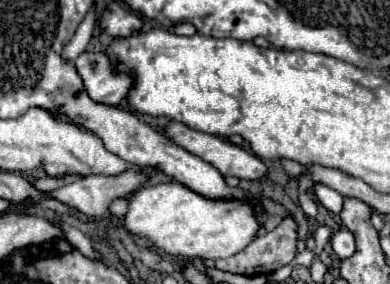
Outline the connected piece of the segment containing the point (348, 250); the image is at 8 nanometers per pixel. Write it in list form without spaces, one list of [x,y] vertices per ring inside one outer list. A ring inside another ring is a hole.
[[[342,227],[342,229],[332,237],[332,249],[334,249],[334,253],[336,253],[340,259],[348,259],[348,257],[356,251],[354,243],[356,243],[356,239],[354,239],[352,231],[348,231],[346,227]]]

